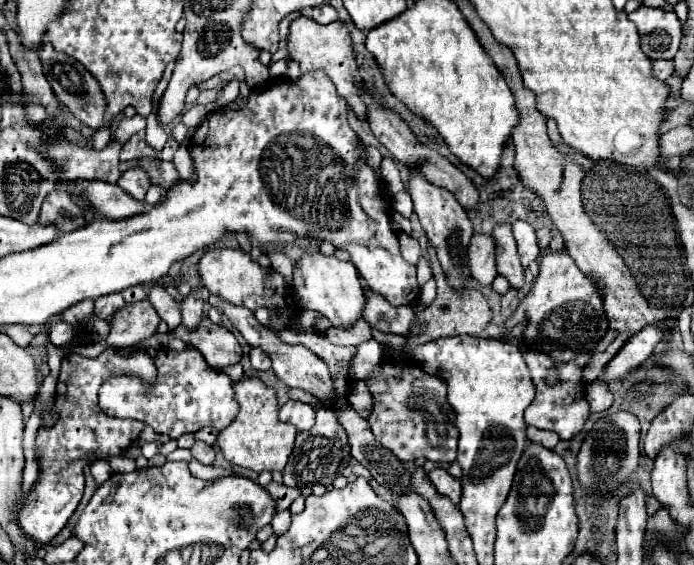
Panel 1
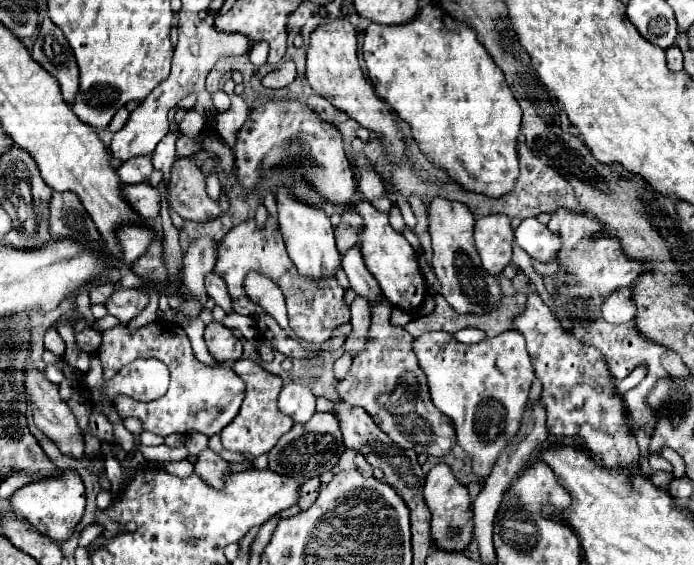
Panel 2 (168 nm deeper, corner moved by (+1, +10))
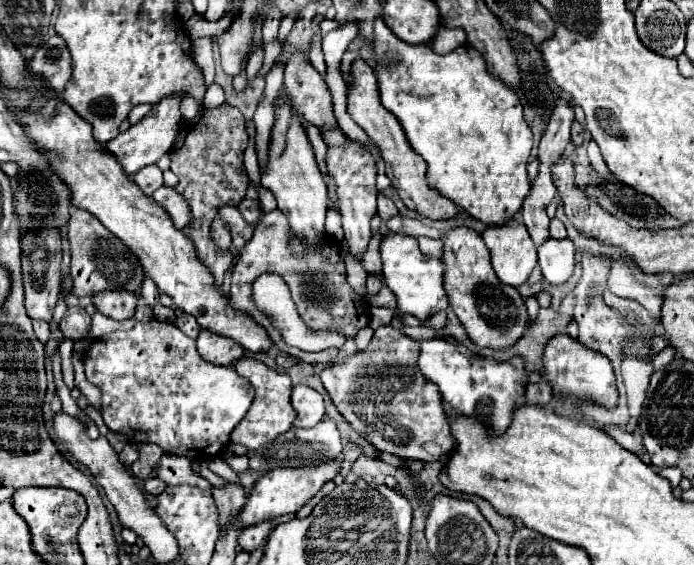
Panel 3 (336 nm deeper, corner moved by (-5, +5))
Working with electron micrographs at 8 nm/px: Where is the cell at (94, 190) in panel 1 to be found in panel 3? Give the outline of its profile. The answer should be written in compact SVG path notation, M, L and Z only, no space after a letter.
M162 186L158 188L152 198L164 206L164 210L172 216L176 228L186 228L190 226L192 222L192 214L190 214L190 206L184 202L184 198L174 190L174 188L168 188L168 186Z

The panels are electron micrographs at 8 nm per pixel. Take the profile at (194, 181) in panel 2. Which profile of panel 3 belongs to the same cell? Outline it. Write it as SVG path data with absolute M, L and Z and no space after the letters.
M224 206L218 210L218 214L228 222L230 226L230 232L232 232L232 240L234 240L234 248L236 250L242 250L242 246L252 238L252 232L254 232L254 226L248 224L242 214L238 212L238 208L234 206Z

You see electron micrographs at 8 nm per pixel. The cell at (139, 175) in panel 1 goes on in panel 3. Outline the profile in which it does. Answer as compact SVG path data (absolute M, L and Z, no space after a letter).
M150 164L150 166L142 168L138 174L132 176L132 180L140 186L140 190L142 190L146 196L152 196L152 192L164 184L162 170L160 170L156 164Z

